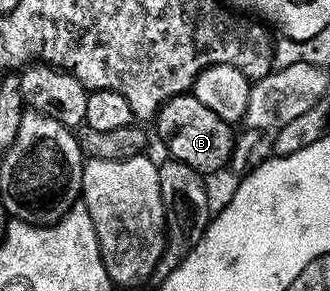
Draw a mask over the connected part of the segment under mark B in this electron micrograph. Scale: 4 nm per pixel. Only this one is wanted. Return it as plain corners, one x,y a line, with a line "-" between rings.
194,94
178,95
176,99
170,99
159,110
157,124
159,123
159,135
167,142
167,151
176,163
189,165
189,169
198,171
204,177
215,175
227,167
227,162
235,159
237,140
233,132
232,124
226,123
213,109
205,109
201,101
197,101

